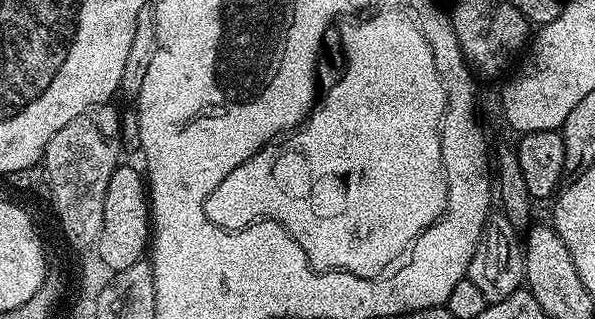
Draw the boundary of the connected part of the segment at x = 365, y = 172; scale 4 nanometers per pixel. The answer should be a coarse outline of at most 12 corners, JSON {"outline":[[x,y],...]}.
{"outline":[[403,22],[205,217],[377,278],[447,206],[445,87]]}

